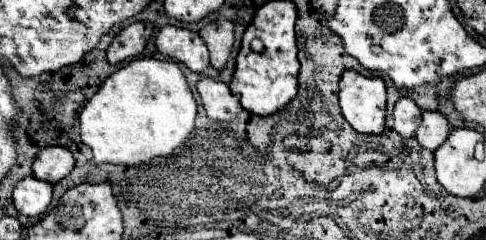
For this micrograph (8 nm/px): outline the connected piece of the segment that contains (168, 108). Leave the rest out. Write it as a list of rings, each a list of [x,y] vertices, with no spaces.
[[[138,58],[124,64],[112,76],[106,78],[100,90],[84,104],[78,120],[80,120],[82,142],[94,152],[96,164],[108,162],[108,164],[120,164],[120,166],[132,168],[132,166],[142,166],[144,162],[150,162],[154,158],[170,156],[178,146],[184,144],[184,140],[194,130],[196,100],[176,62],[156,60],[156,58]]]

